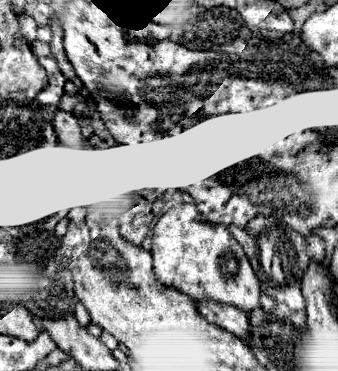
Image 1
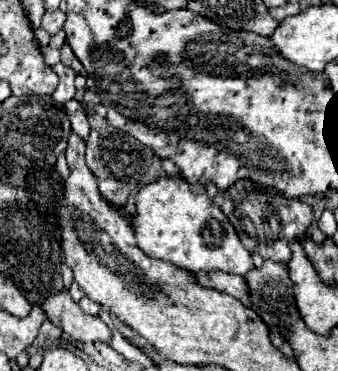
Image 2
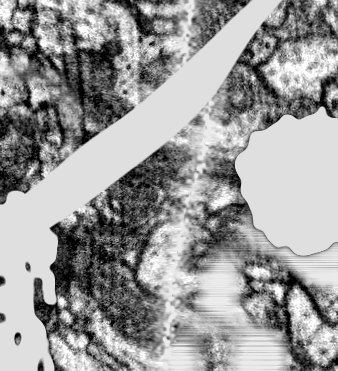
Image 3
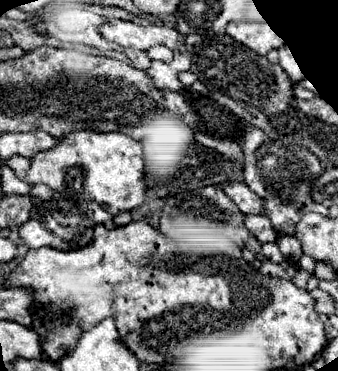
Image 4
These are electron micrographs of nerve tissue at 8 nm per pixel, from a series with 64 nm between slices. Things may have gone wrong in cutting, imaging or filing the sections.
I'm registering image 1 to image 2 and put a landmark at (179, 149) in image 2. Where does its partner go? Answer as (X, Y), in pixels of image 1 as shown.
(202, 189)

